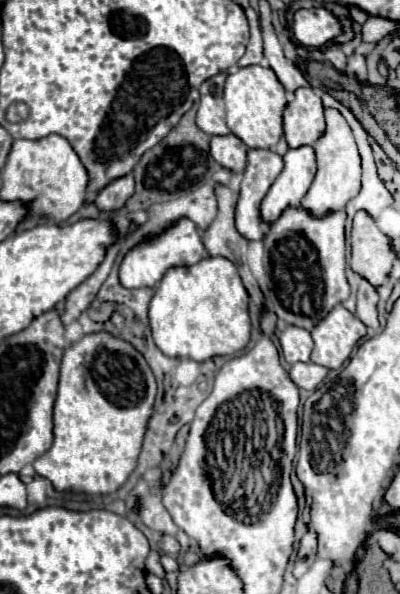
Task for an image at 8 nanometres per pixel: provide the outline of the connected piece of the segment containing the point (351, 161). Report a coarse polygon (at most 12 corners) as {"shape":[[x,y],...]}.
{"shape":[[325,110],[313,144],[317,176],[301,208],[313,218],[343,210],[361,190],[349,124]]}

